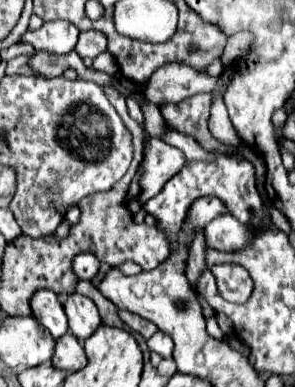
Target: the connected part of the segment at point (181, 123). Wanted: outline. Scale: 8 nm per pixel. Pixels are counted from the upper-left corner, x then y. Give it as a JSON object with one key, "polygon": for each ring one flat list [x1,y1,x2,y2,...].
{"polygon":[[200,93,176,104,160,104,160,112,168,124,196,138,210,152,216,152,216,150,220,152,222,142,218,142,208,130,210,104,212,104,212,94]]}

